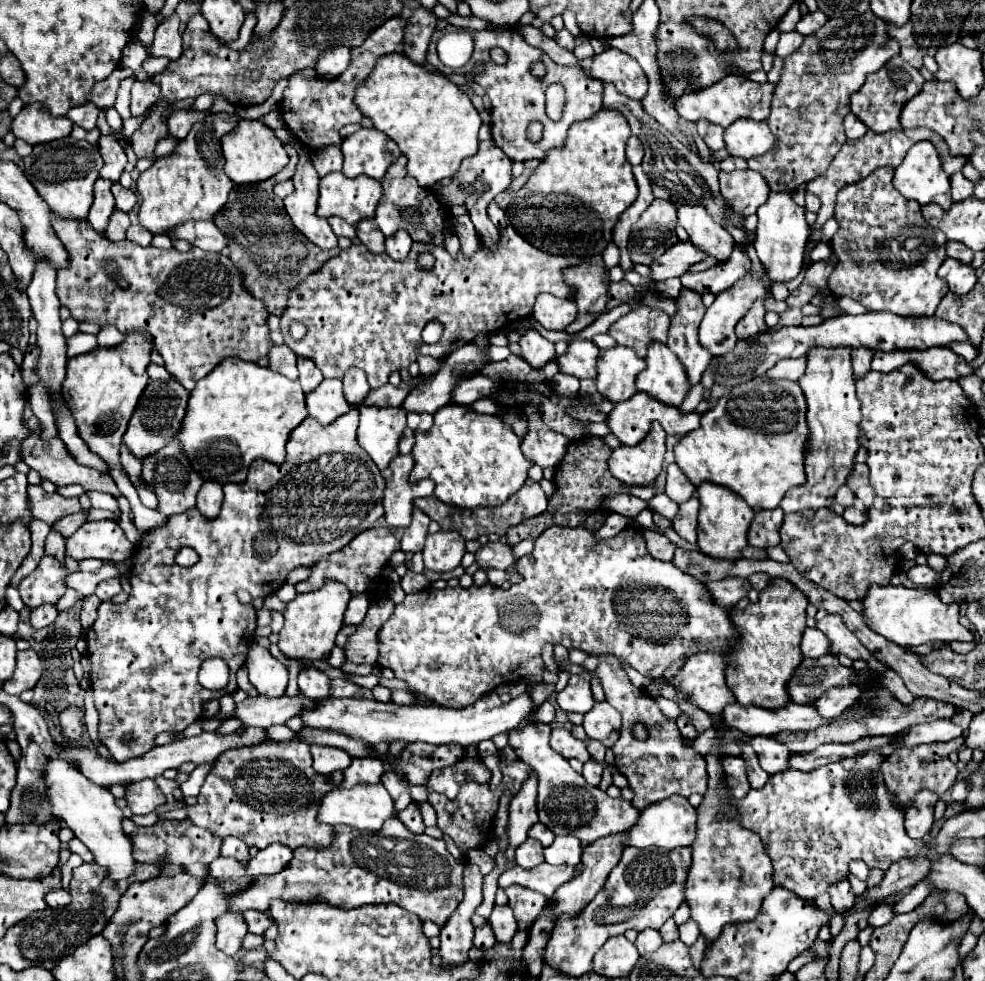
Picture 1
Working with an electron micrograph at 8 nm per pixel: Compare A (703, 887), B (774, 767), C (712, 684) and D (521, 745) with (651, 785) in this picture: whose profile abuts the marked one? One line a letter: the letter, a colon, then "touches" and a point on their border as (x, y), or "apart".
A: touches (707, 776)
B: apart
C: touches (648, 693)
D: touches (634, 806)

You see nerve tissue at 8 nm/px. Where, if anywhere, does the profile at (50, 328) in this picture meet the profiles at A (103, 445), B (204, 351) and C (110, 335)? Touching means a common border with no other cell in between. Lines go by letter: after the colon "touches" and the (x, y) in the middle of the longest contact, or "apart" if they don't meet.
A: touches (64, 378)
B: touches (55, 289)
C: apart

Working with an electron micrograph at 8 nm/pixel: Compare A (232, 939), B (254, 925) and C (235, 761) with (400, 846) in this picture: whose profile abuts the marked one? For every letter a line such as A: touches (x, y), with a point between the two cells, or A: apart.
A: touches (234, 911)
B: touches (254, 910)
C: touches (319, 847)

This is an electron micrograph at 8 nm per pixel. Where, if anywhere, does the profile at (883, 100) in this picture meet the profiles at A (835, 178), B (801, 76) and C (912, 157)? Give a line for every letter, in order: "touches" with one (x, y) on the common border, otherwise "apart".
A: touches (884, 132)
B: touches (866, 77)
C: apart

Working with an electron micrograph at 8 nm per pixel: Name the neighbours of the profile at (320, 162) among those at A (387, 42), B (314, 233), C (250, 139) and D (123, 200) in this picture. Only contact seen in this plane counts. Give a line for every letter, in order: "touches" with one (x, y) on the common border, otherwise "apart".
A: touches (325, 147)
B: touches (313, 166)
C: apart
D: apart

